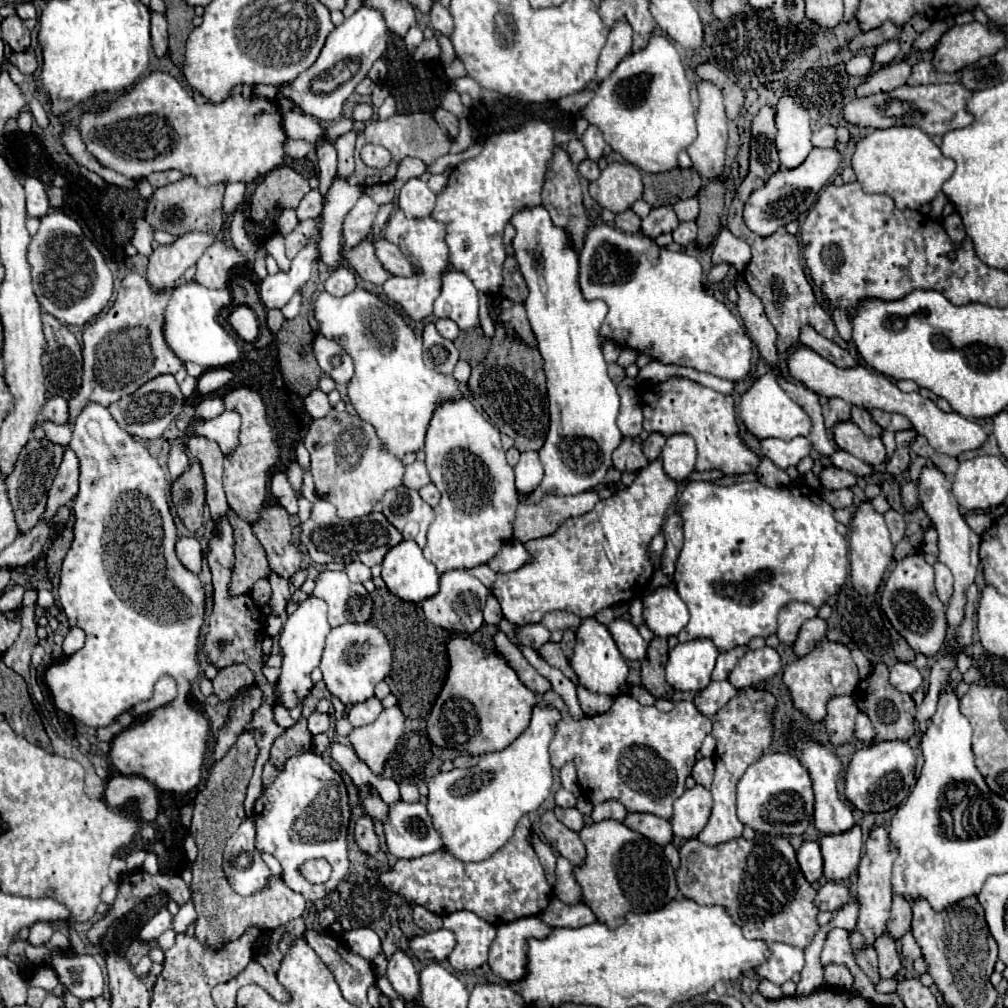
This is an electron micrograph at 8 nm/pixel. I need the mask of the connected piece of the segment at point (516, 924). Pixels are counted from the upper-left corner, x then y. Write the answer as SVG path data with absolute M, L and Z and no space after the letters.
M538 916L518 918L496 928L496 938L490 944L488 966L506 984L524 980L528 974L528 940L544 940L554 928L544 924Z

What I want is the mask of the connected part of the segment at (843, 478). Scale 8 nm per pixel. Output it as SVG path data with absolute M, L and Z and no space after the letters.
M826 466L826 468L822 468L822 472L820 472L820 482L822 482L822 486L826 486L826 488L830 488L830 490L852 488L854 484L858 484L858 480L860 480L858 474L852 474L852 472L834 468L834 466Z

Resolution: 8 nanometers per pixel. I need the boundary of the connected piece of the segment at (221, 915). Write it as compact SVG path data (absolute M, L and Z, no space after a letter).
M244 732L238 738L238 742L230 748L230 752L212 766L204 788L198 792L194 800L194 816L190 826L190 834L198 846L198 856L192 862L192 884L190 884L192 890L190 900L198 914L194 936L198 938L200 944L212 950L220 950L228 942L246 934L250 928L276 930L300 918L306 908L306 900L274 876L269 878L268 884L254 896L240 896L230 888L222 870L224 846L228 838L236 832L240 822L246 818L244 798L246 798L248 782L252 778L256 756L258 756L258 746L254 732Z

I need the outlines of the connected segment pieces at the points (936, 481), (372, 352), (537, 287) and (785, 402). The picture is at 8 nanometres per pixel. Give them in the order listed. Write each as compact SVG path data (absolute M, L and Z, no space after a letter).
M924 466L920 480L918 480L918 496L920 496L920 504L924 508L924 512L928 514L928 518L932 520L932 526L938 532L938 560L942 564L946 564L952 574L954 574L954 596L950 598L946 616L948 616L948 644L954 644L954 628L962 622L964 618L964 604L966 604L966 590L968 586L974 582L980 558L978 558L978 548L980 548L980 536L966 524L964 516L960 514L958 502L952 494L952 482L946 478L946 474L942 470L938 470L936 466Z
M362 288L342 298L322 292L314 306L320 324L318 330L324 336L340 340L354 360L348 396L358 416L376 428L386 450L394 452L398 458L406 452L422 450L434 408L440 400L462 396L456 380L422 364L422 338L414 334L394 308L378 300L378 296Z
M528 206L510 218L516 228L512 240L514 258L530 290L524 306L538 338L548 380L550 430L540 448L544 478L532 492L518 492L524 504L538 504L544 496L568 496L594 488L612 466L612 450L618 448L622 432L616 426L620 396L608 376L602 356L600 326L608 306L604 300L586 300L578 284L578 252L564 228L556 226L544 206Z
M766 372L760 376L752 388L742 396L740 402L740 418L744 420L746 428L758 436L760 440L770 436L770 438L782 438L782 440L792 440L794 436L808 436L812 430L812 420L810 416L798 406L776 382L772 372Z

